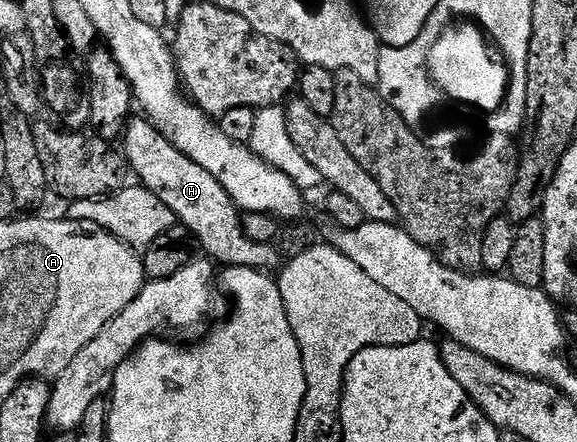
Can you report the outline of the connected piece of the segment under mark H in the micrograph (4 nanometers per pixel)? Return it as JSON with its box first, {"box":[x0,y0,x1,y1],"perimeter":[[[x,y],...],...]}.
{"box":[121,118,281,270],"perimeter":[[[146,118],[128,119],[121,137],[121,155],[138,183],[147,188],[169,210],[173,210],[176,221],[195,235],[195,243],[203,248],[216,265],[229,268],[257,268],[260,270],[278,269],[281,264],[279,249],[274,243],[255,242],[245,234],[242,228],[241,209],[225,194],[225,186],[209,174],[209,170],[197,166],[193,158],[181,154],[155,129],[155,125]]]}

